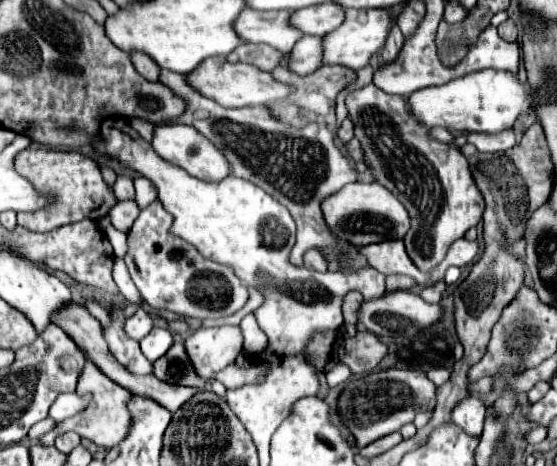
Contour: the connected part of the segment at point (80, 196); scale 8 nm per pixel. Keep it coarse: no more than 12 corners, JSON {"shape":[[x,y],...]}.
{"shape":[[26,148],[16,170],[56,198],[18,224],[48,232],[116,204],[96,160]]}

